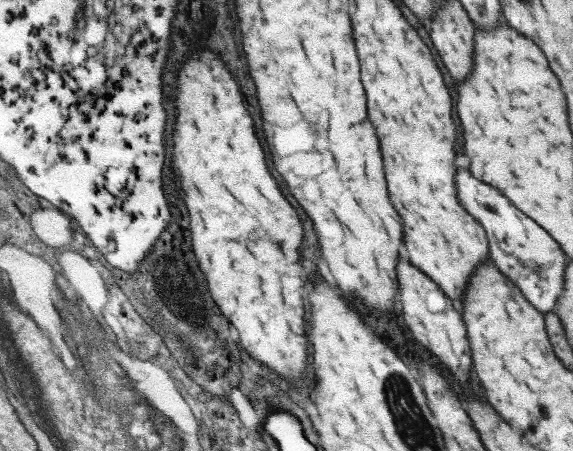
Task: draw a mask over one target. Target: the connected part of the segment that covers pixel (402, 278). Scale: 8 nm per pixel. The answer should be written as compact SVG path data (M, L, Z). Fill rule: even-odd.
M400 257L396 261L396 278L399 305L401 305L405 325L416 341L429 349L444 367L449 369L455 381L461 385L467 385L472 361L465 326L456 305L448 299L439 286L435 285L432 279Z

